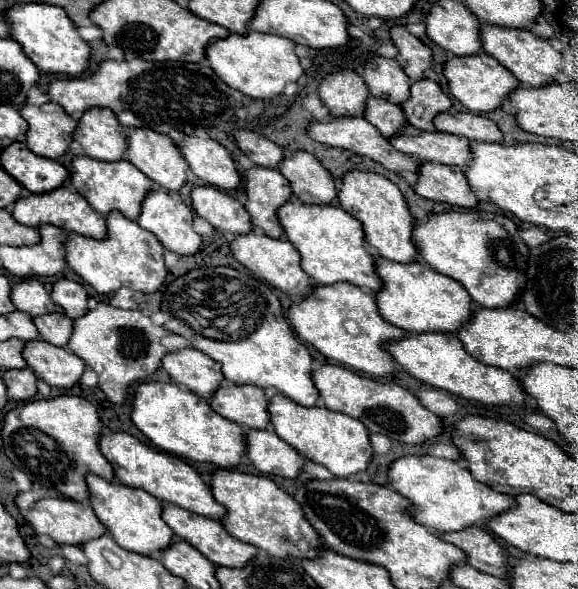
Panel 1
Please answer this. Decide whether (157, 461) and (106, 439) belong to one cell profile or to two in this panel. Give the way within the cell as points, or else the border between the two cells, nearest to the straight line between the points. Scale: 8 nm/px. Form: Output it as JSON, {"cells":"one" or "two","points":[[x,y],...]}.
{"cells":"one","points":[[156,462],[139,452],[130,455]]}

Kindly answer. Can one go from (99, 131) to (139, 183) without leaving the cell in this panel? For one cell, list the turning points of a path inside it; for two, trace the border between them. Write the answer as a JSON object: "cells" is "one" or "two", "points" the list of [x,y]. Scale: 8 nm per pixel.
{"cells":"two","points":[[85,155],[102,161],[117,161],[122,160],[124,157]]}

